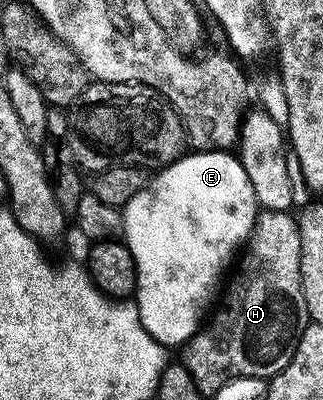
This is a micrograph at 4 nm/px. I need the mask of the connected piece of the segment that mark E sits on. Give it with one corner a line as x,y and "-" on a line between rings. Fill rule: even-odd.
229,151
190,152
168,169
160,170
148,187
125,206
123,216
123,241
137,264
135,304
143,319
143,327
162,347
184,347
201,332
207,314
214,308
213,296
221,280
222,285
226,280
225,268
232,263
233,256
235,261
242,252
257,226
259,204
256,189
248,178
244,163
234,154
232,157

